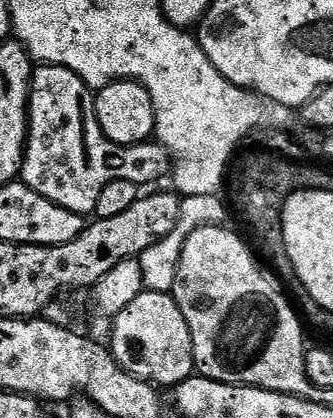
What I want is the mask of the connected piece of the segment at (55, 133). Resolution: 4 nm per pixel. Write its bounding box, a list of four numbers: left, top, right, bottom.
[21,65,172,217]

